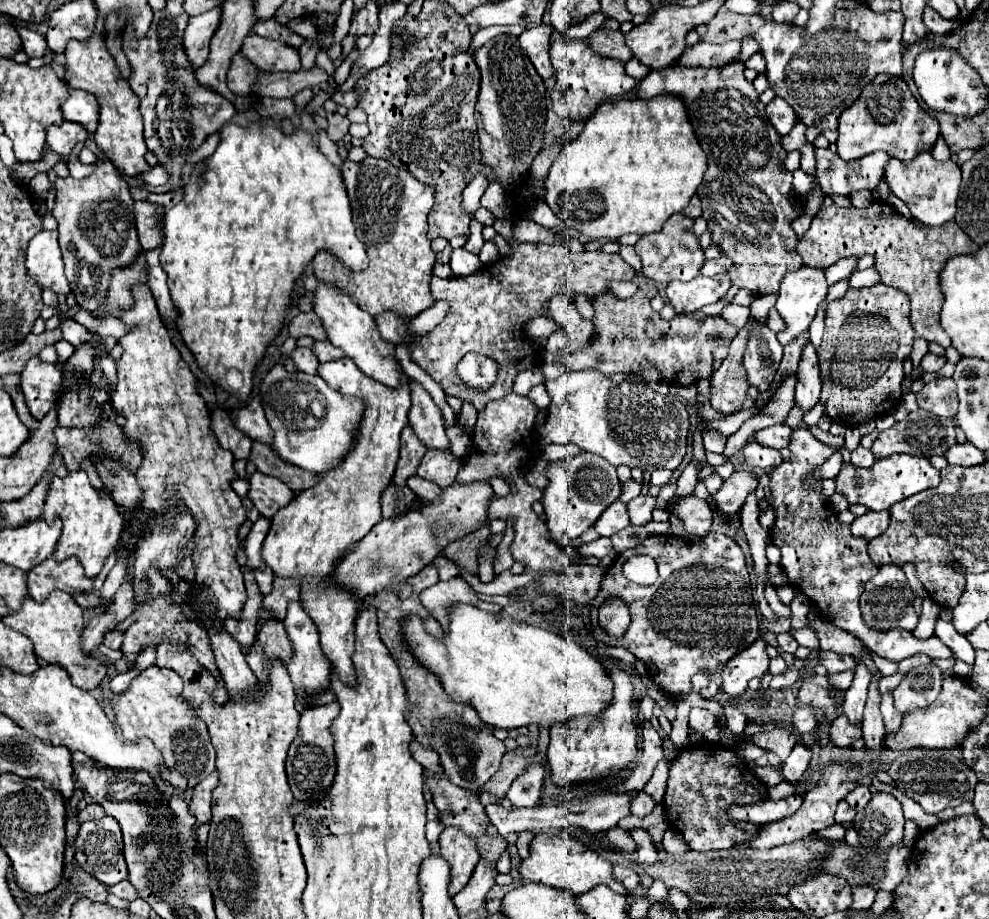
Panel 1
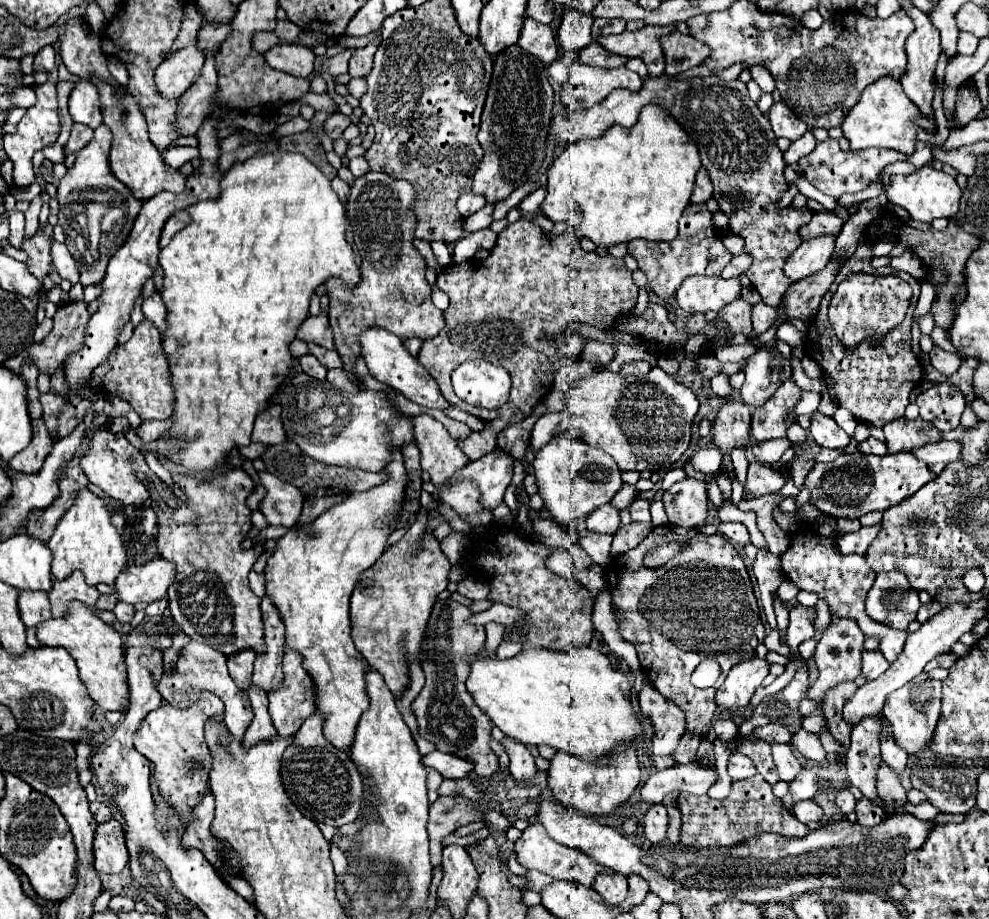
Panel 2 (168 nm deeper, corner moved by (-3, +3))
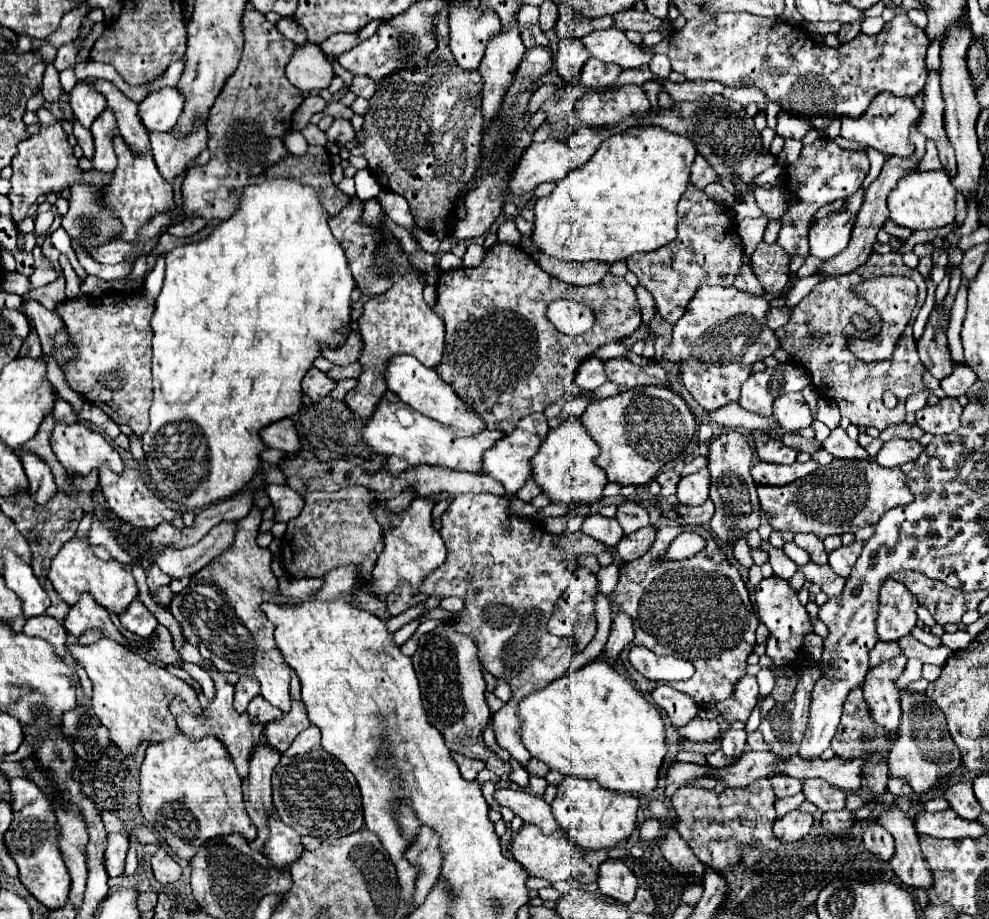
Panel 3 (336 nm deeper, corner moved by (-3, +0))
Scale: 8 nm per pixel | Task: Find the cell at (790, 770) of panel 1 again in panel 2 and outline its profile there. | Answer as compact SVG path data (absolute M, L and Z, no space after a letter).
M803 769L803 773L799 773L799 777L789 783L789 793L781 799L783 807L787 811L793 809L795 803L805 801L805 799L813 799L813 795L817 793L817 773L813 769Z

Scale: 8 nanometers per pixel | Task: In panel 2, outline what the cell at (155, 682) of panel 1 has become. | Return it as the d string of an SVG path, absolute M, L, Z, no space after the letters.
M201 693L199 701L187 709L175 709L171 705L151 711L135 735L135 749L153 763L153 777L163 799L177 811L183 827L187 827L195 815L193 809L209 793L209 769L211 757L203 739L203 727L209 719L223 719L223 703L213 693Z

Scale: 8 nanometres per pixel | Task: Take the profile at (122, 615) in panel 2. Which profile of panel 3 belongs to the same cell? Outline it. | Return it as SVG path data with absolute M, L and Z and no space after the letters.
M137 598L127 606L127 610L123 614L119 614L119 620L129 632L133 632L141 638L149 638L157 626L155 616Z

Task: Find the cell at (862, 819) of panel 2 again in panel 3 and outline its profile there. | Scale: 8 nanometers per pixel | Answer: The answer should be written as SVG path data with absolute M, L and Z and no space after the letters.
M869 820L869 824L865 826L863 844L867 846L867 850L875 852L881 860L891 860L891 856L895 852L893 836L877 820Z

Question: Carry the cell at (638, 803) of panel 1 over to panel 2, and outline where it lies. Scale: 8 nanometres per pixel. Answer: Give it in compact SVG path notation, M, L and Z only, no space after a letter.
M661 803L649 807L647 815L643 817L645 837L653 843L659 843L659 841L667 839L667 825L669 825L669 817L667 817L665 807Z

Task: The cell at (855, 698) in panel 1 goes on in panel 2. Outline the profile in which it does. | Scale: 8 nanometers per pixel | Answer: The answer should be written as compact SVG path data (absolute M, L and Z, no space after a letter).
M879 649L863 651L863 677L867 681L873 681L875 677L883 675L887 669L889 669L889 661L881 655Z

